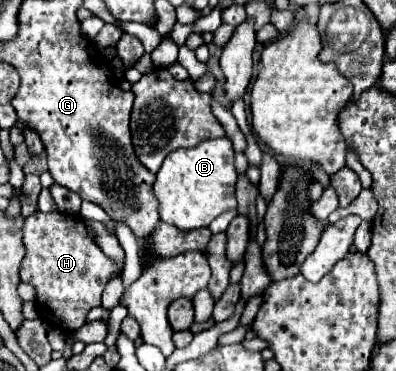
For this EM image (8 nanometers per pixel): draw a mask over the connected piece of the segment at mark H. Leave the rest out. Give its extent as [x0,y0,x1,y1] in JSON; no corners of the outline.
[20,211,124,329]

